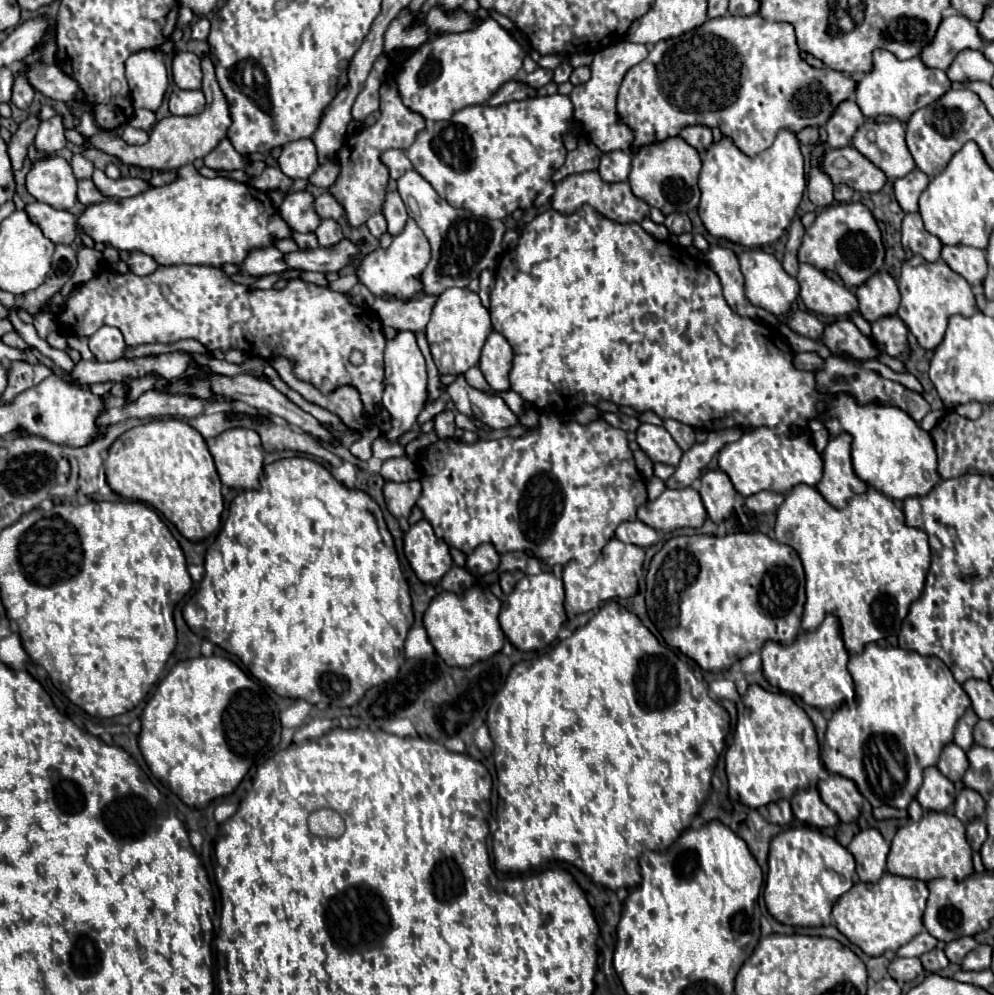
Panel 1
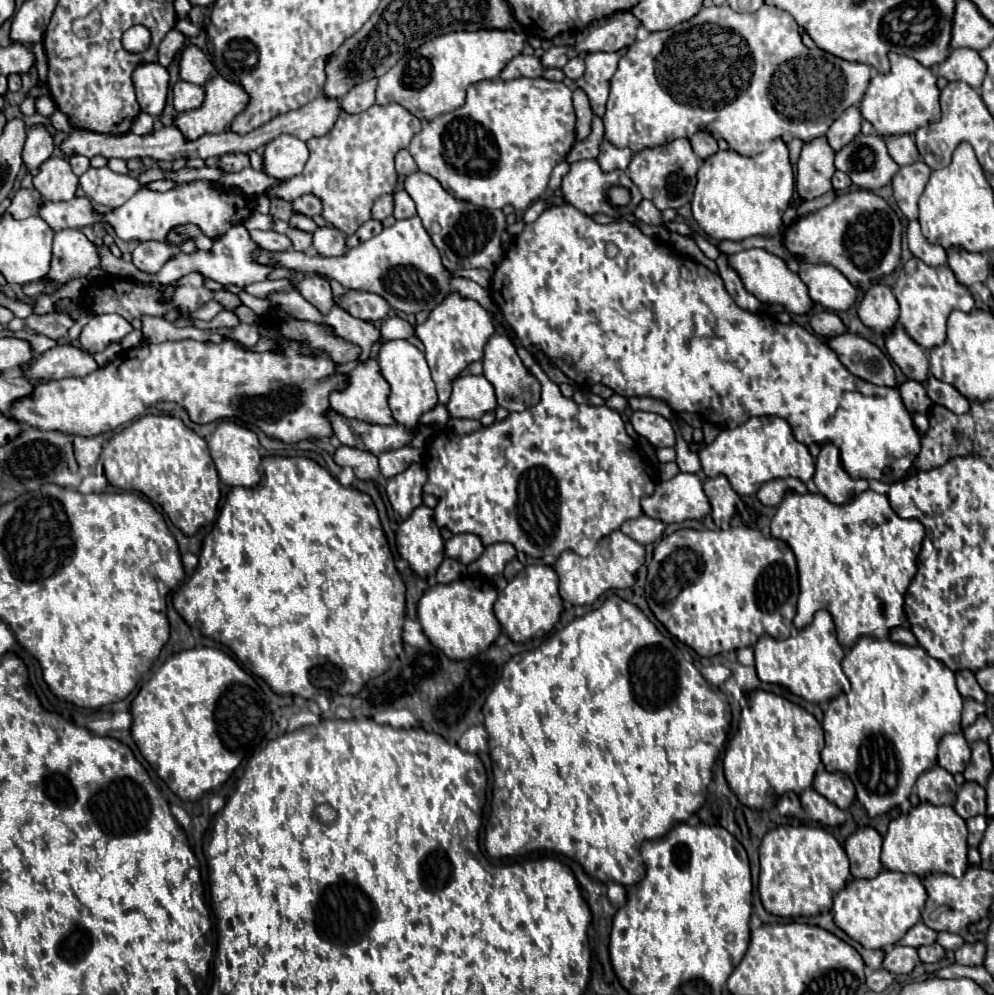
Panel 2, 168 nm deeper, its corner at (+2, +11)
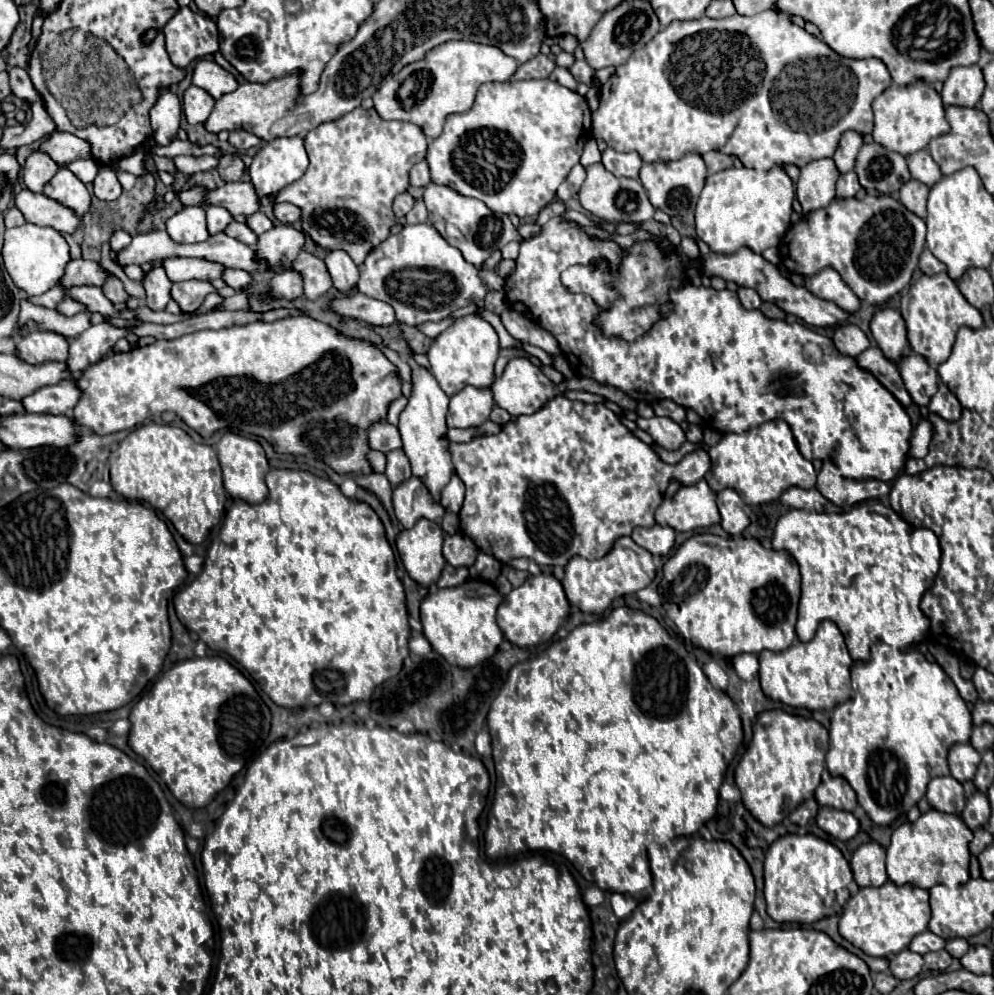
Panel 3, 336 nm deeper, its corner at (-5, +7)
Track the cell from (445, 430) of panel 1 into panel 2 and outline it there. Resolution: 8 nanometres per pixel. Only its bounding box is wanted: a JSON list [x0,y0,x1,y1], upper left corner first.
[416,293,494,405]

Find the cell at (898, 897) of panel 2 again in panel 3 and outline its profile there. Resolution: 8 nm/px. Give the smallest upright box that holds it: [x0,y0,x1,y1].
[839,881,931,957]

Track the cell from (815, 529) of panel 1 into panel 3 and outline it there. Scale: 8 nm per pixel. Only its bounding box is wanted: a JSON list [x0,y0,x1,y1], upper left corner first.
[773,501,939,661]

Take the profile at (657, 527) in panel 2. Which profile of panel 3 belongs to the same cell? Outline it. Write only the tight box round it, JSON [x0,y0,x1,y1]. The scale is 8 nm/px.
[631,525,675,555]

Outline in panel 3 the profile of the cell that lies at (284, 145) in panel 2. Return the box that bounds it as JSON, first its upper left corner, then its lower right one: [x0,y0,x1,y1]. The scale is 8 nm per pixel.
[249,135,309,199]

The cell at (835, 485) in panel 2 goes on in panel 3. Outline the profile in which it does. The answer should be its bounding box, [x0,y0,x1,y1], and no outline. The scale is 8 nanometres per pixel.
[817,461,889,507]

